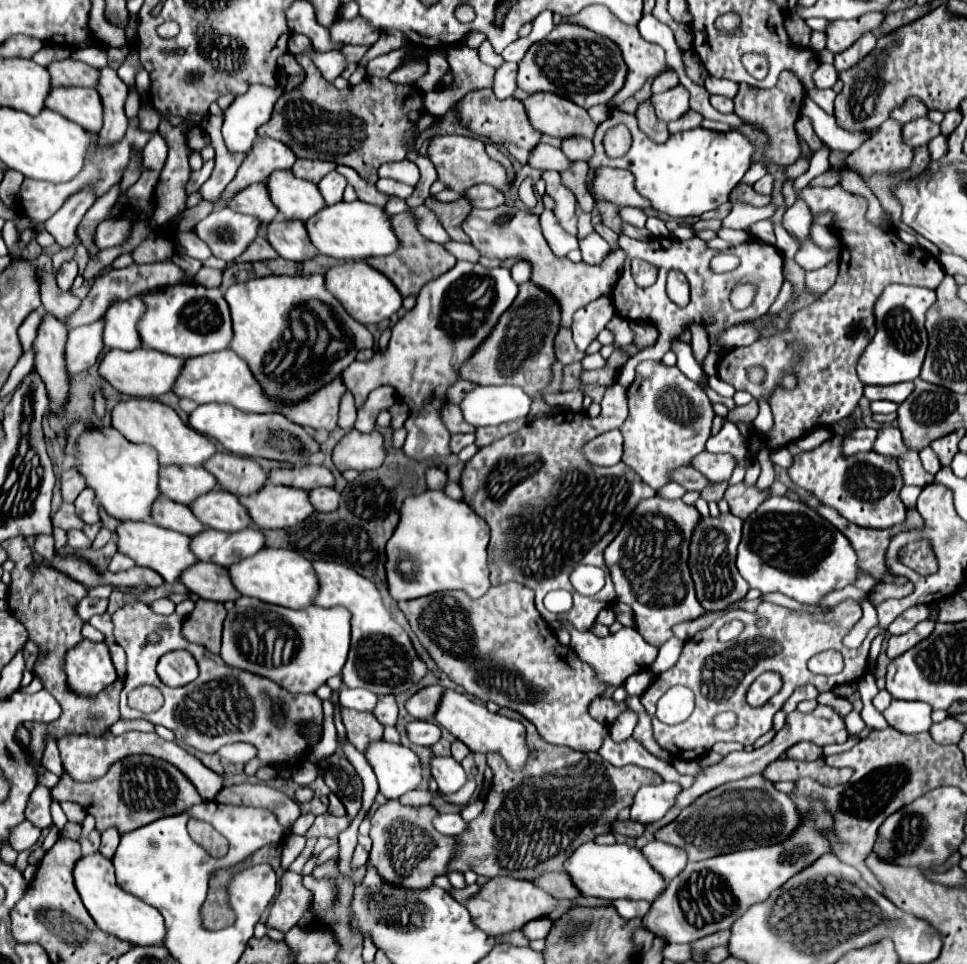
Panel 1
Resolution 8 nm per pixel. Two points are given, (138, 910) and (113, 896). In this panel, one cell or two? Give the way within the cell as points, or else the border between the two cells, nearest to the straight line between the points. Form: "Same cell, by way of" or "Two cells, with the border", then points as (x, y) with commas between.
Same cell, by way of (123, 905)

